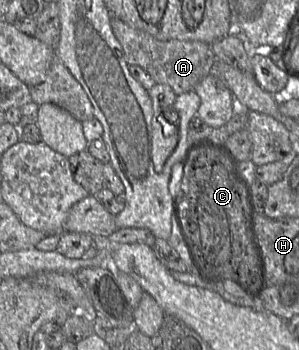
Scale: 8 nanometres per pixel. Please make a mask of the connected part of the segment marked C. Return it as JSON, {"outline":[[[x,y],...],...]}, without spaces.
{"outline":[[[209,146],[193,150],[180,178],[177,195],[184,231],[203,272],[218,281],[238,282],[254,295],[260,295],[266,283],[254,233],[254,205],[233,176],[230,160]]]}

